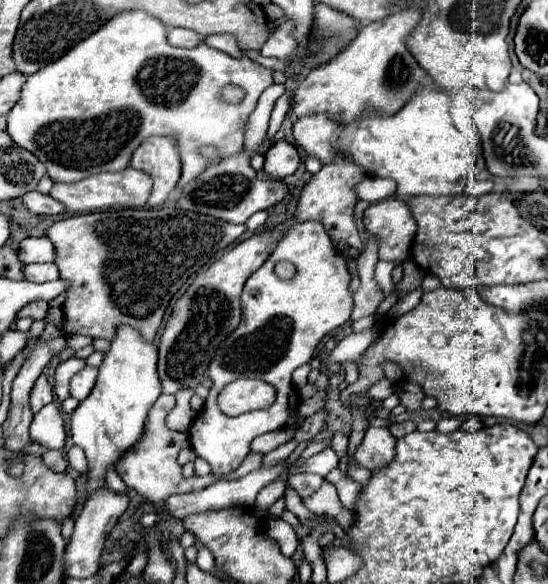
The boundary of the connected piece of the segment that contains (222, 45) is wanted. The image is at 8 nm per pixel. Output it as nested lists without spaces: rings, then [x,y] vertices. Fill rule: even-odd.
[[[209,35],[205,39],[205,43],[217,51],[223,51],[223,53],[229,53],[231,57],[243,57],[243,51],[237,47],[235,39],[231,35]]]

